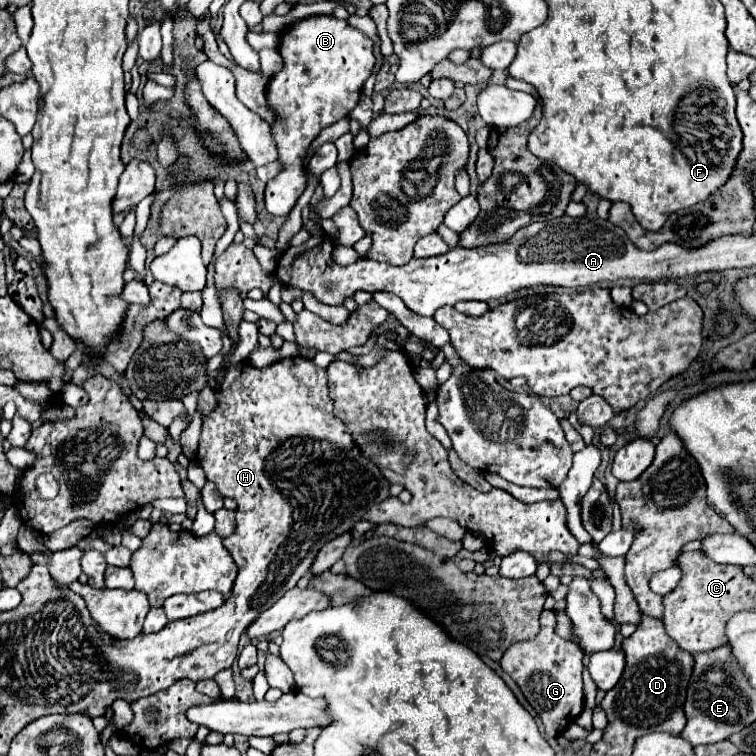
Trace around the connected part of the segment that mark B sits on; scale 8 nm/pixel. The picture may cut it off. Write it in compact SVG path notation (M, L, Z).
M308 16L292 26L286 26L280 32L280 44L278 52L284 60L284 66L280 72L276 72L268 86L266 86L266 102L270 110L274 112L274 122L270 124L272 138L278 148L278 164L282 166L278 176L274 176L266 184L266 210L276 216L288 216L290 210L294 208L296 200L302 196L306 190L306 166L304 158L310 150L310 144L314 138L320 134L322 128L338 122L340 118L348 116L354 106L360 100L364 82L370 78L374 70L374 54L372 54L372 40L364 36L360 30L352 28L346 20L338 20L334 16Z

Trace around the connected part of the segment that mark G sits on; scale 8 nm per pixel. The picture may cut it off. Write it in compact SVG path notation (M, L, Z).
M544 610L540 614L540 632L532 640L512 644L500 666L520 686L526 700L538 712L548 736L560 736L584 710L584 684L582 684L582 658L584 652L556 634L556 612Z

